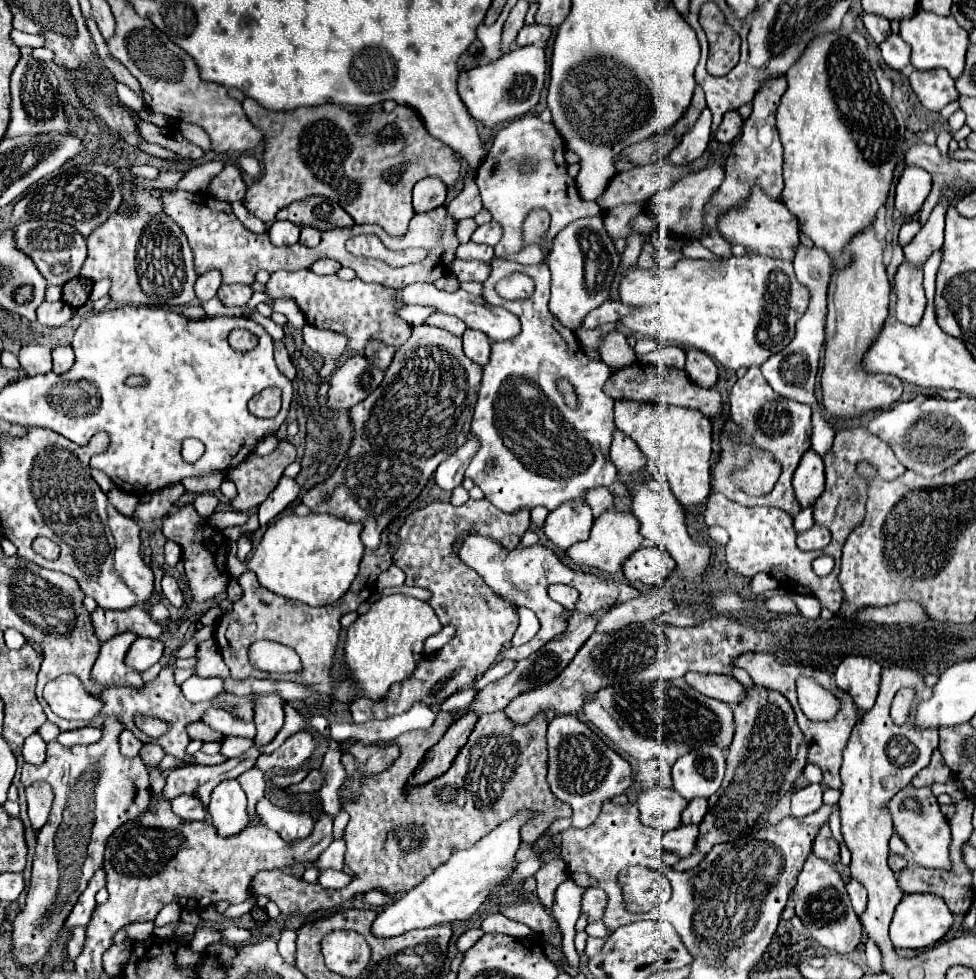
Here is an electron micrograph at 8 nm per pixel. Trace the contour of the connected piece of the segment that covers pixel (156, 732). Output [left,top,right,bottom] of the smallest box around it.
[136,716,168,736]

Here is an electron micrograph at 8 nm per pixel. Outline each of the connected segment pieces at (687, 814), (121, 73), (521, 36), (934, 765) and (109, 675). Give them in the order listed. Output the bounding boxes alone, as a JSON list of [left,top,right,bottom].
[[682,798,708,824],[86,20,142,96],[516,24,552,46],[912,750,952,788],[92,632,142,688]]

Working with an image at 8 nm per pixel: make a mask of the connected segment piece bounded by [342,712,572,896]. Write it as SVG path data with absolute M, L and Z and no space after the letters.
M438 712L438 718L436 718L436 722L434 722L434 726L432 726L430 730L416 730L416 732L406 732L406 734L398 736L394 742L398 742L400 748L402 748L400 758L398 758L386 772L374 774L374 776L370 776L370 778L366 778L364 784L362 784L362 794L360 794L356 800L352 800L352 802L342 800L342 808L350 814L350 822L348 822L346 832L344 832L344 842L346 842L346 848L348 848L348 850L346 850L346 864L348 864L348 866L352 868L352 872L356 874L354 878L358 878L358 884L360 884L360 892L362 892L362 894L368 892L368 890L382 890L382 892L394 896L394 894L404 894L404 892L412 890L412 888L418 886L436 866L444 864L444 862L450 858L450 852L460 850L460 848L472 848L482 836L486 836L488 832L492 832L500 822L512 818L518 810L534 810L534 812L538 812L538 816L536 816L534 820L529 820L520 830L521 840L526 843L533 843L538 840L548 829L548 824L550 824L554 818L568 818L568 816L572 816L572 808L570 808L568 804L564 804L562 800L558 800L558 798L550 792L550 786L548 786L548 782L546 782L546 770L548 770L548 764L546 764L546 762L548 762L548 754L546 754L546 726L548 726L548 722L546 722L546 716L544 716L544 714L538 714L530 724L524 724L524 726L512 724L512 722L504 716L504 712L494 712L494 714L484 714L484 716L480 716L478 722L476 722L474 732L470 734L468 744L460 750L460 754L456 756L452 768L450 768L444 776L440 776L440 778L436 778L436 780L432 780L432 782L428 782L428 784L424 784L424 786L416 786L416 788L412 786L412 788L408 790L408 794L406 794L404 788L406 788L406 784L408 784L408 778L412 776L412 772L416 770L416 766L418 766L420 760L424 758L424 752L426 752L428 748L432 748L432 746L440 740L440 736L446 732L448 726L450 726L450 714L448 714L448 712Z

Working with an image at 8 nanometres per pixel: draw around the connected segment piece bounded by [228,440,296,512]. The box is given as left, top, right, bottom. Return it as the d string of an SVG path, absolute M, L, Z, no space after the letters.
M280 440L278 448L272 454L250 456L238 468L230 470L228 474L232 476L238 488L238 498L232 500L234 510L238 512L256 510L278 486L284 468L294 460L296 460L296 448L290 442Z

